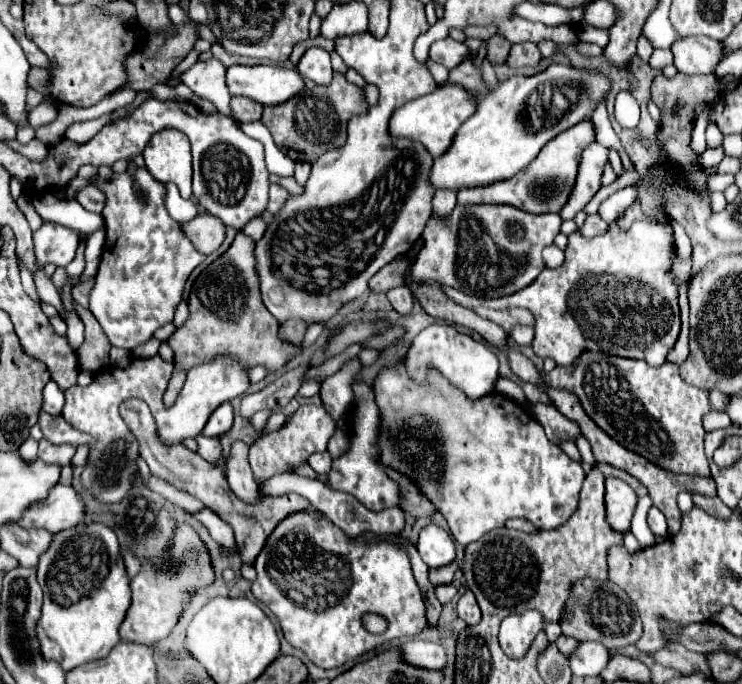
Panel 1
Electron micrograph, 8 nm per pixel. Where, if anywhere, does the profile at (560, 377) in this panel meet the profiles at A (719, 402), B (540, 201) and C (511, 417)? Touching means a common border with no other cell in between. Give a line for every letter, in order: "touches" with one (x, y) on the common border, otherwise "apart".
A: touches (709, 400)
B: apart
C: apart

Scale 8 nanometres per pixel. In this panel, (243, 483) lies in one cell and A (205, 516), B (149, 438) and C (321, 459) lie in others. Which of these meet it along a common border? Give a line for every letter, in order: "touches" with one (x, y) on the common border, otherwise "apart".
A: apart
B: touches (237, 496)
C: apart

